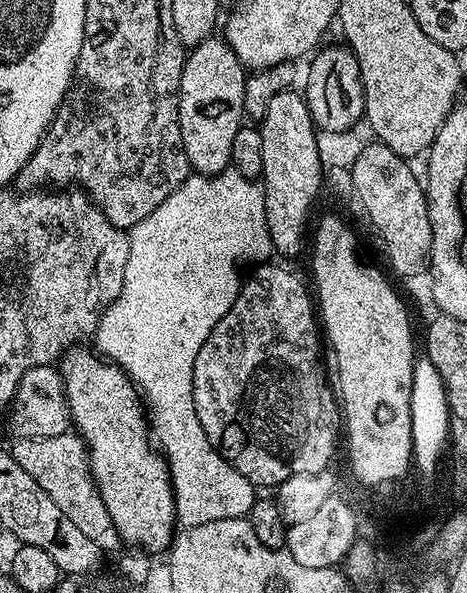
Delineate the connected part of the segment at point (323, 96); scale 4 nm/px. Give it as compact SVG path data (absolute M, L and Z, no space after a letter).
M338 43L334 49L324 49L316 54L318 57L309 69L303 96L313 124L320 132L347 132L365 115L365 96L359 75L359 63L344 44Z

